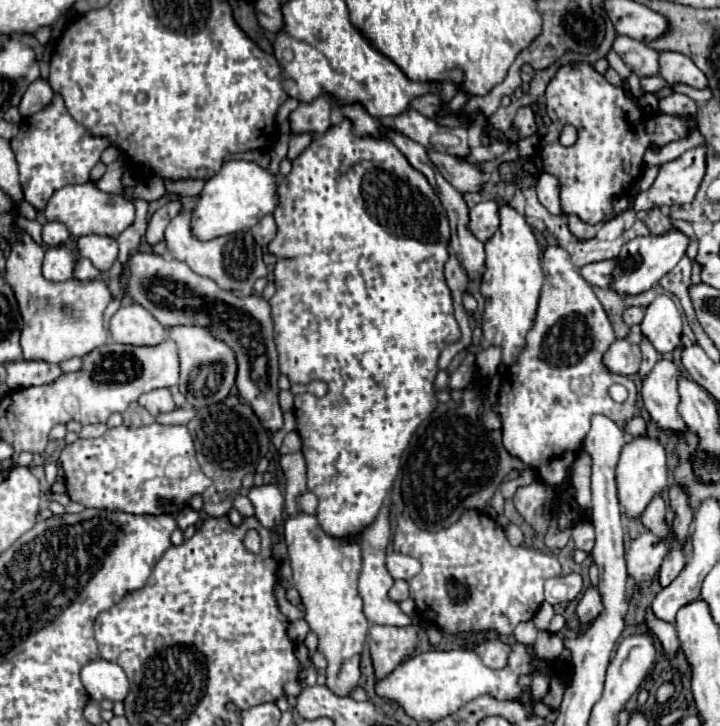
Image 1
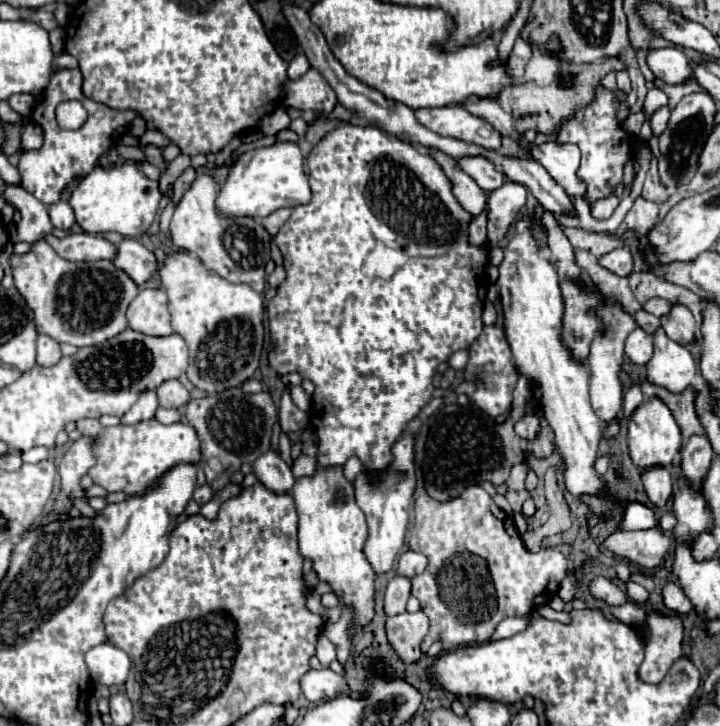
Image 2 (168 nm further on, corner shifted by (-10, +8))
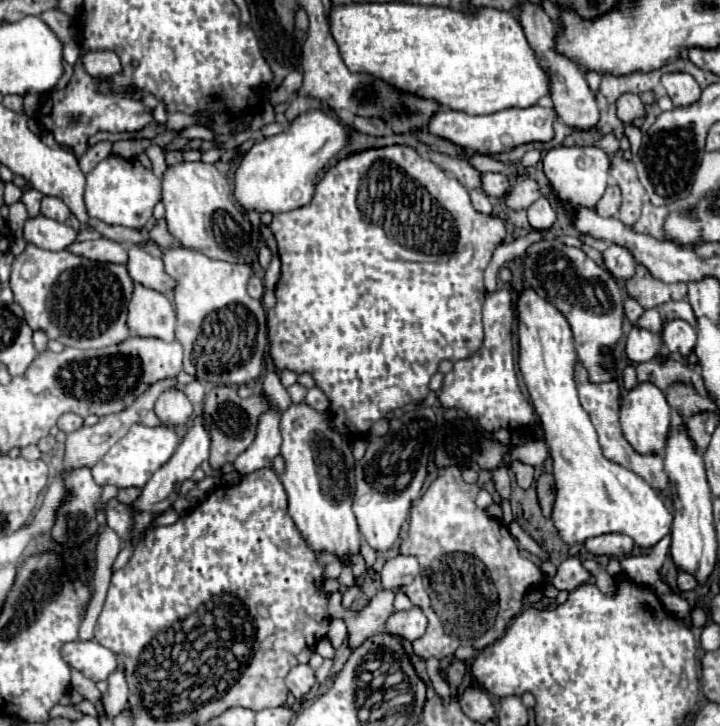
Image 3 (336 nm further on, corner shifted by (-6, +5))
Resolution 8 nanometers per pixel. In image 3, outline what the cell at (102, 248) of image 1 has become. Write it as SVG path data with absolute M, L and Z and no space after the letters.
M128 247L128 273L134 283L142 283L144 287L150 287L160 293L170 293L176 287L176 281L164 271L162 259L150 257L144 249Z

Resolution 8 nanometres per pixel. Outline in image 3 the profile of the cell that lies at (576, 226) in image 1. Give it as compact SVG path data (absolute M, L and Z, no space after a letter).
M610 185L610 187L604 191L602 199L598 201L596 213L602 215L602 217L614 217L614 215L618 213L618 209L620 209L620 199L622 199L622 197L620 197L618 185Z

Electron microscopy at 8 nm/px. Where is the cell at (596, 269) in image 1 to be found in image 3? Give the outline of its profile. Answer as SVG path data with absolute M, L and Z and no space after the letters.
M612 243L604 253L604 265L608 267L608 271L614 277L622 277L622 279L630 279L634 275L636 269L636 261L630 249Z

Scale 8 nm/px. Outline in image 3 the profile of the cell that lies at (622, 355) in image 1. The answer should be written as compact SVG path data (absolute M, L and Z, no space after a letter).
M634 329L628 333L628 341L626 341L626 353L630 357L632 363L644 363L650 361L658 355L662 347L662 335L660 333L652 333L646 329Z

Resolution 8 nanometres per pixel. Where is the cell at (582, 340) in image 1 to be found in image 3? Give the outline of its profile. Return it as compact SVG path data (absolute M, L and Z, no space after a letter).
M540 197L528 207L528 221L532 227L552 227L556 221L556 211L546 197Z

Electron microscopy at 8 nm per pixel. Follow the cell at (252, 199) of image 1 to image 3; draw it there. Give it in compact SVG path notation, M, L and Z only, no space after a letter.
M308 109L308 111L300 113L282 133L264 137L260 143L252 145L252 149L242 157L242 161L238 163L238 169L234 173L234 197L246 211L256 209L258 213L264 213L264 211L282 213L282 211L292 211L292 209L304 207L312 201L312 195L316 189L316 175L346 145L348 145L348 129L336 117L326 115L320 109Z

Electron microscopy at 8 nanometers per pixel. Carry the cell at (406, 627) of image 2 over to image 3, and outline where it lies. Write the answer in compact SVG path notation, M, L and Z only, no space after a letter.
M414 605L410 611L394 611L386 621L386 631L402 639L416 641L426 633L426 625L428 625L426 615L422 613L420 607Z

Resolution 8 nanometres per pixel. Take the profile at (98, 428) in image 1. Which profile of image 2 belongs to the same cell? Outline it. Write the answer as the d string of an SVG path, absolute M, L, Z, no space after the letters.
M82 418L76 422L76 426L84 436L96 436L102 430L102 424L98 420L92 420L92 418Z

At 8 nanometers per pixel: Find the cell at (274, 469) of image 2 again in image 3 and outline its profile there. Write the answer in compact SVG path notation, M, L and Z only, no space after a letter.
M264 391L260 395L266 399L268 409L260 415L254 443L244 453L240 453L234 461L234 469L240 475L252 473L252 471L262 469L262 467L272 467L272 459L280 453L280 443L282 443L280 429L278 429L280 411L270 403L270 399L266 397Z

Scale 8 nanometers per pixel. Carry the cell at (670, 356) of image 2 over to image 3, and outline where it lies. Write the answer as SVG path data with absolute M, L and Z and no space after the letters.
M646 309L642 313L642 317L634 323L634 327L642 327L642 329L650 329L650 331L658 331L662 329L662 317L658 313L658 309Z

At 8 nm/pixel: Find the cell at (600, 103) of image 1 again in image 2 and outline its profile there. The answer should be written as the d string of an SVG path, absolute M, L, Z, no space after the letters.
M596 86L594 100L586 108L576 110L574 116L564 120L562 126L558 128L558 142L560 144L574 142L582 152L582 162L576 176L586 184L584 200L590 204L594 204L600 198L608 198L614 192L614 188L622 182L622 172L624 172L626 162L632 160L632 152L634 152L632 138L620 126L620 120L616 116L618 106L626 102L626 98L628 96L620 90L612 92L604 86Z

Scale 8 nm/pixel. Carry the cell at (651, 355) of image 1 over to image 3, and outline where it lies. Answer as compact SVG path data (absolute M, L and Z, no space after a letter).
M630 295L624 299L624 311L626 311L626 317L628 317L632 323L634 323L642 313L644 313L642 305L640 305L634 297L630 297Z

